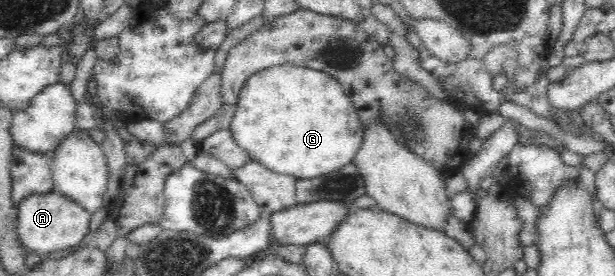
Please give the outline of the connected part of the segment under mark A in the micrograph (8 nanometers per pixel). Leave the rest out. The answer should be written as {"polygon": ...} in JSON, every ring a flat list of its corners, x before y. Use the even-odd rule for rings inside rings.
{"polygon":[[56,192,26,198,18,210,16,227,19,241,26,250,36,252,38,256,44,257,60,250,76,250,82,244,84,236,90,232,90,220,93,214,74,200]]}

